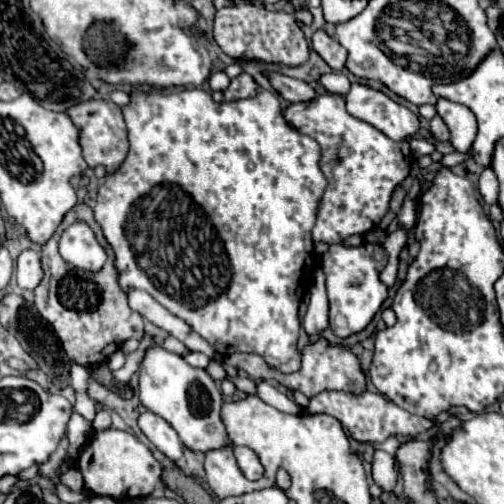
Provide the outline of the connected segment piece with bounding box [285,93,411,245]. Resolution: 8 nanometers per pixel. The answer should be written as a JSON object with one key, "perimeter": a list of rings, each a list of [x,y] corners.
{"perimeter":[[[333,93],[289,105],[285,109],[285,121],[297,131],[317,139],[323,151],[321,169],[327,177],[327,189],[317,211],[313,241],[333,245],[343,243],[351,235],[363,235],[375,229],[389,209],[393,189],[411,169],[411,157],[403,153],[401,143],[389,139],[373,125],[351,117],[345,111],[345,99]]]}

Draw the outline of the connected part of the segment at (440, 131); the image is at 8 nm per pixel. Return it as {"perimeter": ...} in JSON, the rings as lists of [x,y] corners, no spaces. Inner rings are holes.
{"perimeter":[[[435,115],[431,119],[431,133],[437,141],[449,141],[449,129],[447,129],[447,125],[443,123],[443,119],[439,115]]]}

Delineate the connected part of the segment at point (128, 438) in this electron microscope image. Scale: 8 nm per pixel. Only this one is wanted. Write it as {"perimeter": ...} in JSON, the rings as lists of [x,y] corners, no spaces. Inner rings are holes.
{"perimeter":[[[105,429],[91,433],[91,439],[81,449],[77,457],[77,469],[83,473],[85,489],[101,497],[113,499],[137,499],[147,497],[161,483],[161,463],[151,455],[151,451],[137,441],[137,437],[117,431]]]}

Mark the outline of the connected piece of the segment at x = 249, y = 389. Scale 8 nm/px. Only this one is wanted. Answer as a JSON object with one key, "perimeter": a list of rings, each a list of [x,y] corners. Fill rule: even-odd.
{"perimeter":[[[231,377],[231,381],[233,381],[235,387],[237,387],[239,391],[243,391],[243,393],[249,393],[249,395],[257,393],[257,383],[255,383],[253,379],[249,379],[249,377]]]}

